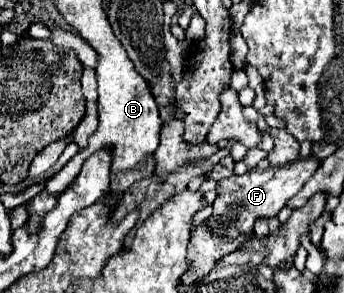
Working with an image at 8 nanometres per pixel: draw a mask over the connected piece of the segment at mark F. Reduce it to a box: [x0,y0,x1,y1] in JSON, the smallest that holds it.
[207,157,319,249]

